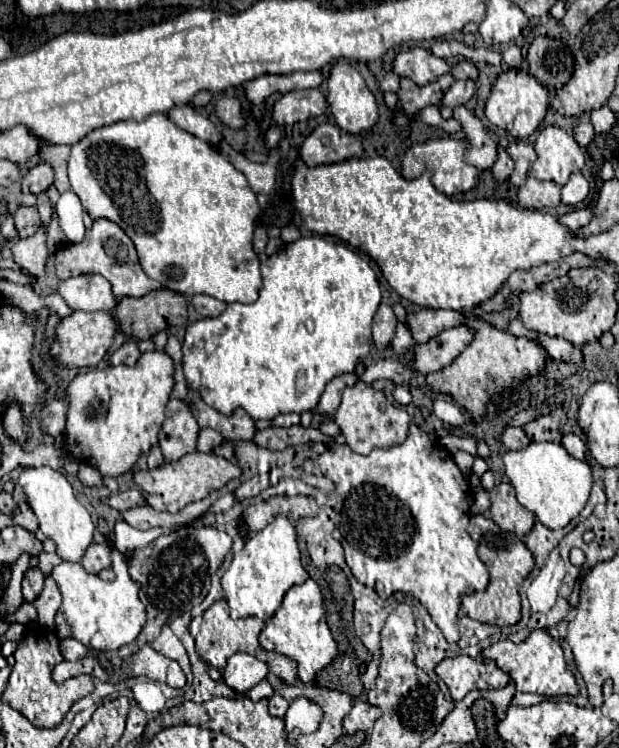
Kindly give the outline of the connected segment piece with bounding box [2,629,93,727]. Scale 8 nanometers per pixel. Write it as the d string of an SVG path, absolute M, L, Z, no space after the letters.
M49 629L29 631L17 645L15 665L2 694L2 700L21 715L25 715L35 727L57 727L63 721L65 713L71 709L71 705L93 691L93 679L87 675L71 677L61 685L51 679L53 665L64 660L59 645L59 638Z

